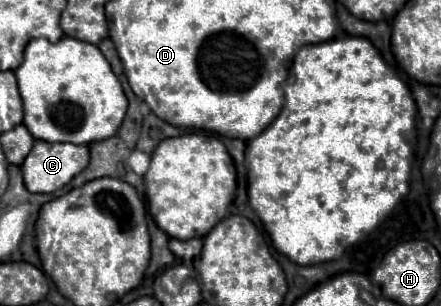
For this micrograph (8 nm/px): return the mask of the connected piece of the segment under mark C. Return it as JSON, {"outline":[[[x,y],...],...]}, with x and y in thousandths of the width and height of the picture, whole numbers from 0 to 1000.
{"outline":[[[79,461],[66,513],[57,513],[48,559],[57,585],[57,611],[70,631],[120,631],[152,605],[175,565],[184,565],[202,533],[202,480],[197,474],[166,474],[166,467],[111,467],[111,461]]]}

